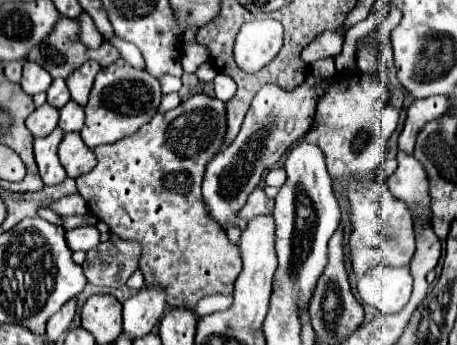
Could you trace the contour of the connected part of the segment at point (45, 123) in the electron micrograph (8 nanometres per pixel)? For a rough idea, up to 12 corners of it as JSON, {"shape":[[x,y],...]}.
{"shape":[[38,107],[26,127],[34,137],[50,135],[58,125],[58,109]]}

